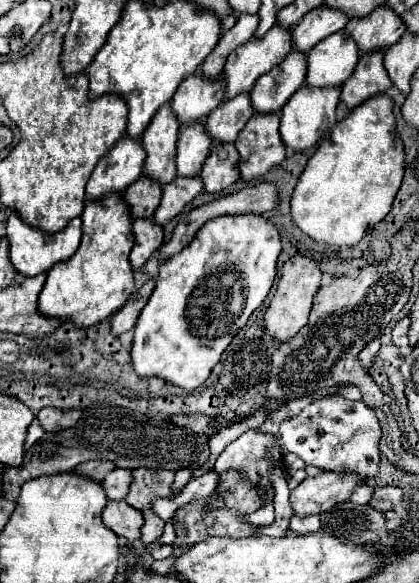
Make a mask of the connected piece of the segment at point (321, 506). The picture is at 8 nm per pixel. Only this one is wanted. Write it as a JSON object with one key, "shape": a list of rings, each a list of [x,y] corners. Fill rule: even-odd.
{"shape":[[[321,471],[315,477],[305,477],[293,491],[291,491],[291,505],[293,505],[293,513],[297,515],[319,515],[327,509],[331,509],[337,503],[343,503],[351,497],[351,493],[355,491],[355,487],[363,485],[367,481],[363,481],[357,473],[331,473],[331,471]]]}

